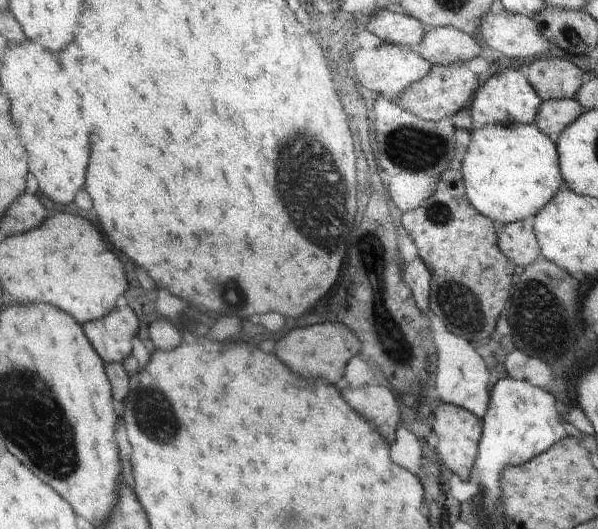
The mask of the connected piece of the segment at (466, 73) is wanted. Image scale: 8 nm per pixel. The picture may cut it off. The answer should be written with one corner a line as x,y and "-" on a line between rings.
452,63
452,65
432,66
432,71
426,78
404,93
404,97
396,103
401,103
402,107
408,107
408,111
416,111
416,115
424,115
426,119
439,121
442,117
452,117
456,111
468,105
470,97
478,93
478,77
462,63

